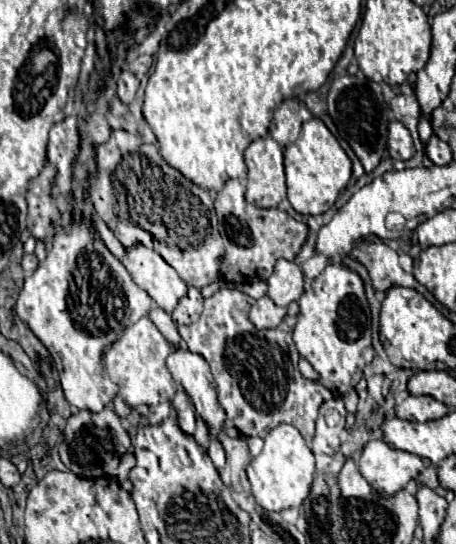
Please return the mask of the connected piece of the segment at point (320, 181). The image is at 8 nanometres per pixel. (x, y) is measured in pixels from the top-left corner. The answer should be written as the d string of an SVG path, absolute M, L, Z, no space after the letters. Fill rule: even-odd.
M310 119L302 125L300 137L284 151L284 169L288 185L288 201L296 213L302 215L322 215L326 213L340 191L346 187L352 175L352 163L336 137L326 129L320 119Z

